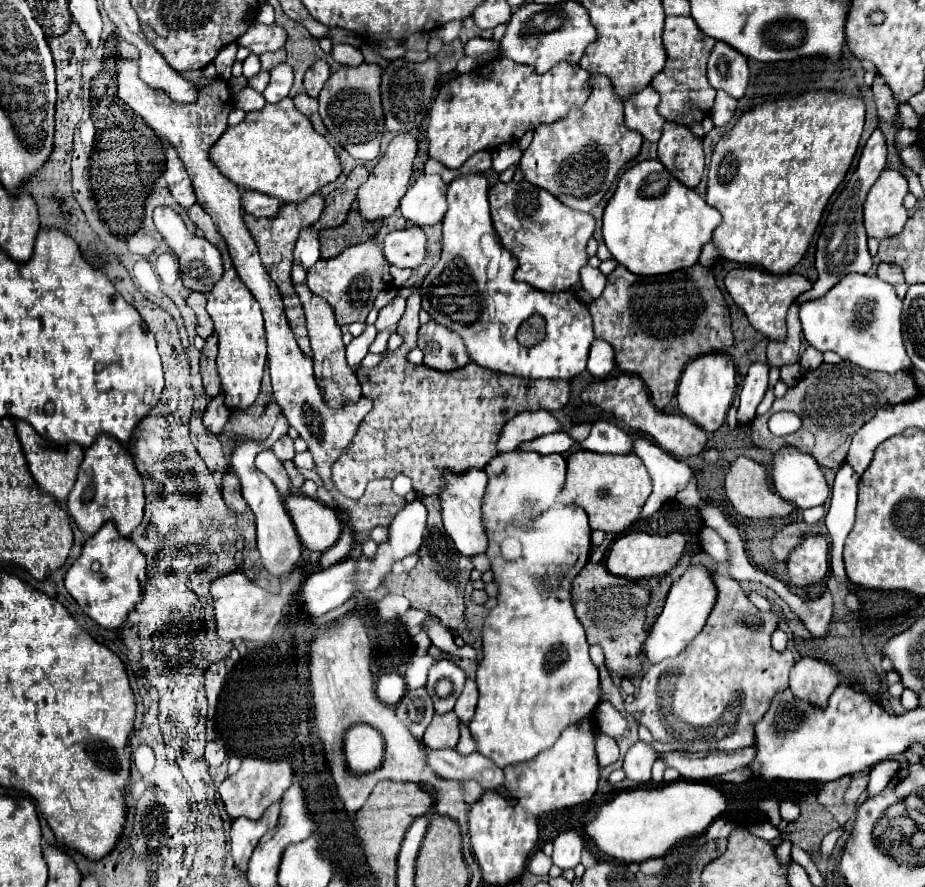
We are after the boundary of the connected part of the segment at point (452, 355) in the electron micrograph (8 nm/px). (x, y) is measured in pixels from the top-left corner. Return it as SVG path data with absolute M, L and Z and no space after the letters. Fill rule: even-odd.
M434 320L420 326L418 348L424 352L424 366L440 372L464 368L464 364L472 360L468 356L468 350L464 348L464 340L460 340L456 332L436 324Z

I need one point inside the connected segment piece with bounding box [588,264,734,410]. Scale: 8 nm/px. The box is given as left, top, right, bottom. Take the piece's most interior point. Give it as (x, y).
(656, 324)

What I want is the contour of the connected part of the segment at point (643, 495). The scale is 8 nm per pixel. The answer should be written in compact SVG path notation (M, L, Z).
M576 450L570 454L566 464L566 484L558 500L584 508L592 530L624 532L632 522L636 522L652 492L652 478L636 454L598 454Z

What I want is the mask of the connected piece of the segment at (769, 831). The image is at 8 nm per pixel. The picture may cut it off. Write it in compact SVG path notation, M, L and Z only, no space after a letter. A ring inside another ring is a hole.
M758 824L758 826L754 828L754 834L756 834L758 838L764 838L764 840L776 840L776 838L782 836L782 832L776 830L776 828L770 826L770 824Z

